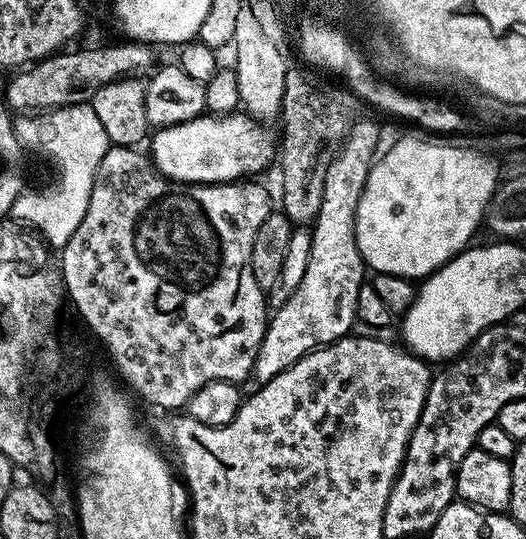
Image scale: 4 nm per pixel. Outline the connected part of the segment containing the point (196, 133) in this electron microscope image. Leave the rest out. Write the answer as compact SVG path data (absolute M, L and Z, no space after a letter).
M203 114L182 122L176 126L157 129L149 141L148 155L154 161L154 167L167 180L175 184L229 184L250 178L253 172L262 172L270 164L270 159L275 159L276 144L270 141L270 136L265 132L263 125L252 116L245 114Z

